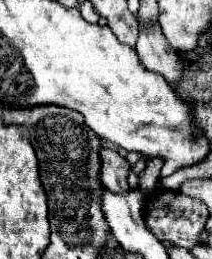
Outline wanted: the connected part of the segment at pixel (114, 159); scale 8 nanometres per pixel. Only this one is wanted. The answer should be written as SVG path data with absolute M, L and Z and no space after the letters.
M103 145L101 151L101 169L99 169L99 177L103 187L109 187L109 191L117 191L117 193L127 193L129 185L127 185L127 173L131 169L131 165L111 147Z

